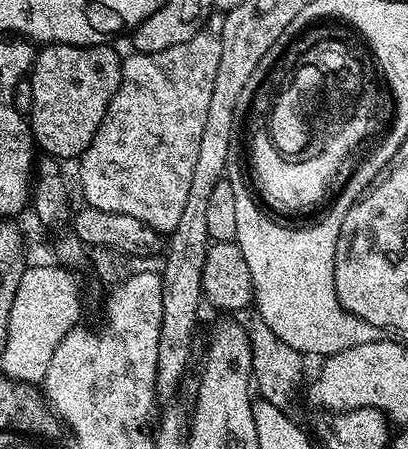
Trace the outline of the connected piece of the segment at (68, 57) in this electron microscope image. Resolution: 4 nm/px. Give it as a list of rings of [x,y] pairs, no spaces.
[[[50,43],[35,52],[30,78],[34,101],[30,126],[36,146],[45,156],[61,161],[79,160],[94,141],[106,109],[118,93],[122,77],[122,55],[112,45],[75,47],[69,43]]]

